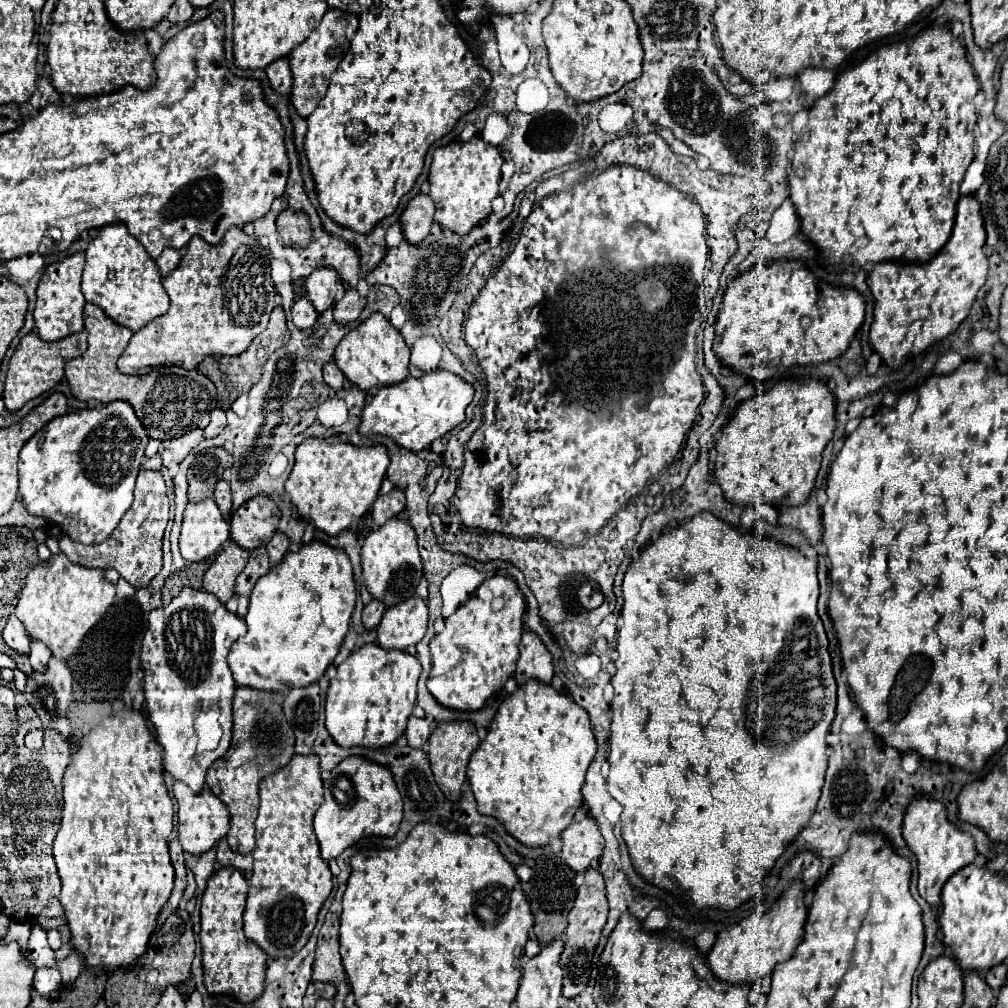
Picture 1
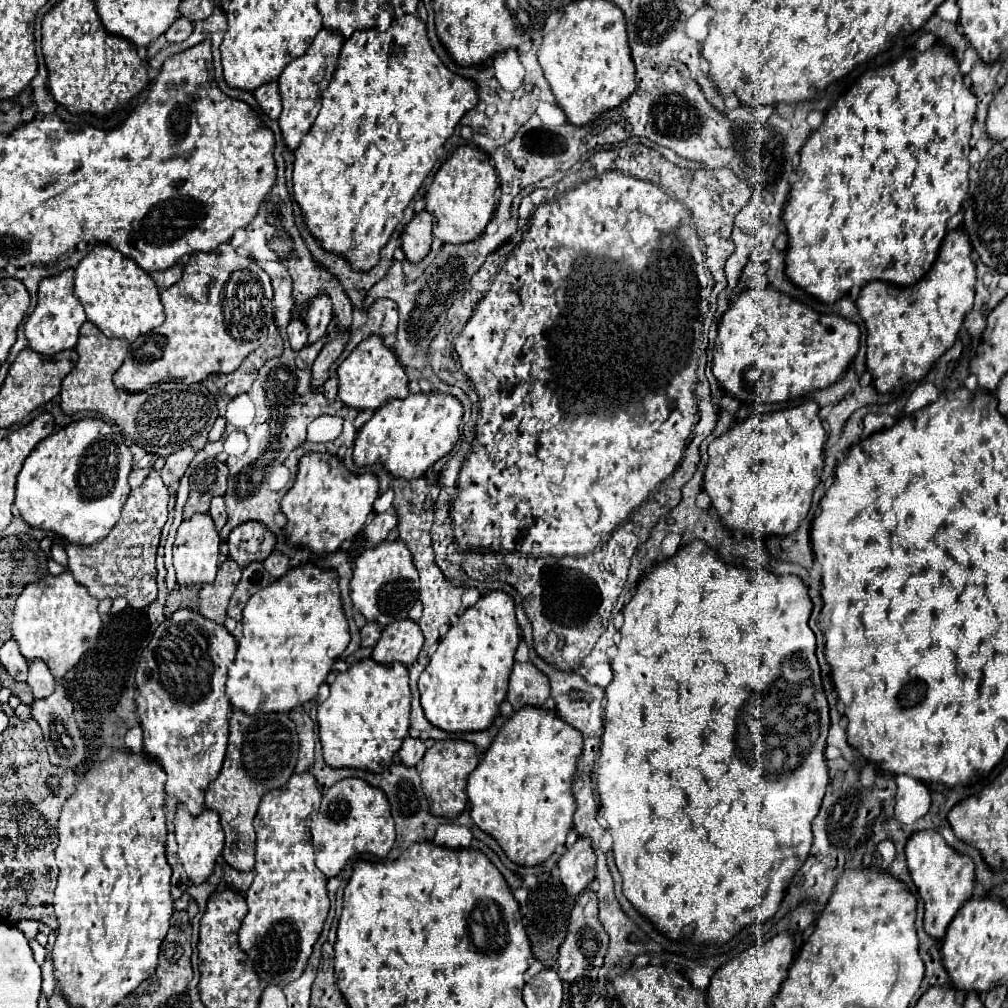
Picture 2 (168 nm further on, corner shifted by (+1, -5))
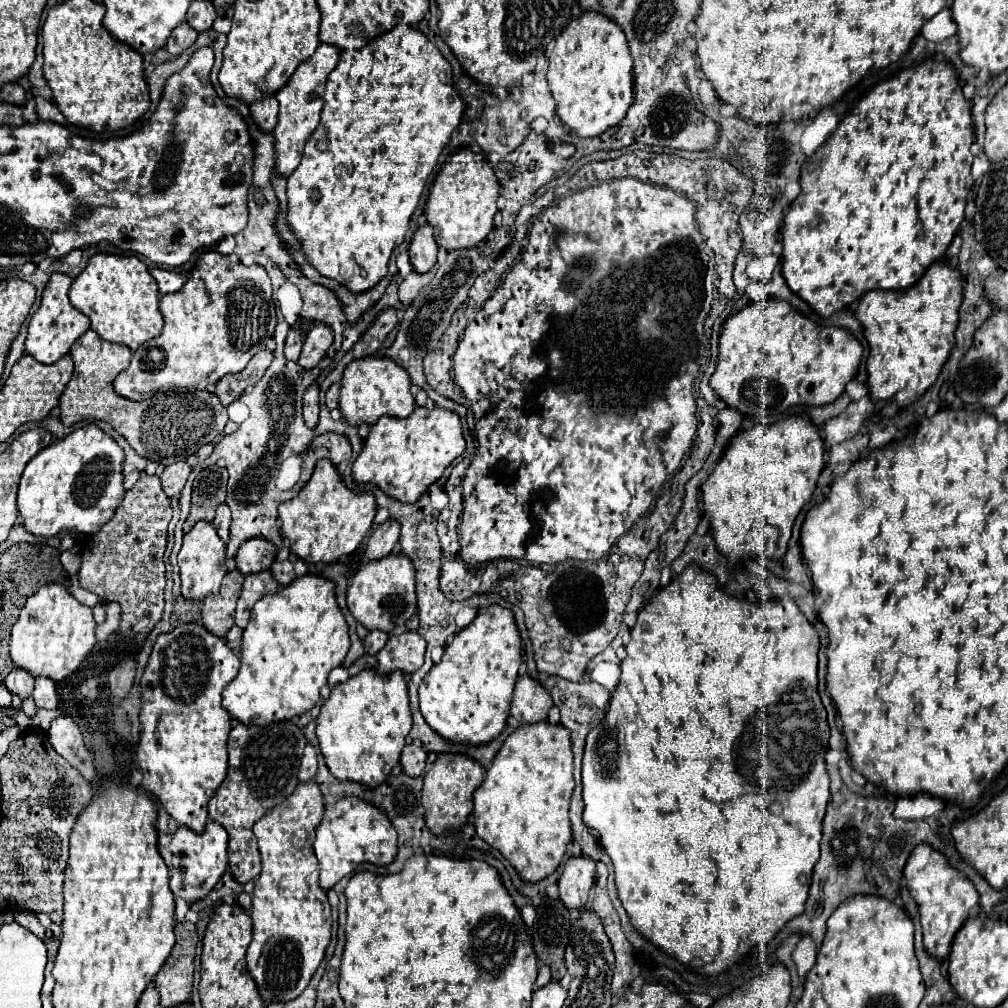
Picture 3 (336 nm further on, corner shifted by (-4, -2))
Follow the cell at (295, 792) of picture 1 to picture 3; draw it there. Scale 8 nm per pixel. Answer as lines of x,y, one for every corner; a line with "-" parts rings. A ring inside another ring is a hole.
308,780
300,782
294,794
290,794
280,806
268,810
252,828
262,854
262,872
252,892
250,916
254,922
254,938
248,946
246,960
248,960
248,972
256,980
258,992
264,1002
288,1002
296,998
308,986
330,942
330,926
332,926
330,902
326,898
326,890
320,888
318,880
320,870
312,848
314,828
320,824
322,814
324,814
324,800
320,788
316,786
314,780

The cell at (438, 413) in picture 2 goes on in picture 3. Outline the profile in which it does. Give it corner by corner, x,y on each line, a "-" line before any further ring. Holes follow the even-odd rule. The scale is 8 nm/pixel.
416,406
408,418
380,418
364,440
364,448
352,466
356,482
374,482
384,494
400,502
416,502
434,484
446,466
466,448
460,416
452,410

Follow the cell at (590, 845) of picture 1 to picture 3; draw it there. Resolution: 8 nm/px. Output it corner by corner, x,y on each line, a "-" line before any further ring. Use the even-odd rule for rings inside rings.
584,854
572,856
564,864
564,872
558,880
560,900
564,902
564,906
580,910
588,900
594,880
596,880
596,860

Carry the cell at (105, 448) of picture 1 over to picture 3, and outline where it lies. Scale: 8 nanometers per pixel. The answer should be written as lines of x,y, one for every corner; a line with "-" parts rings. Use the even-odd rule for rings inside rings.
84,424
76,428
66,438
56,440
46,446
40,454
28,462
20,486
18,486
18,512
22,516
24,528
36,536
56,536
58,532
80,532
80,534
96,534
116,512
124,498
124,450
96,424

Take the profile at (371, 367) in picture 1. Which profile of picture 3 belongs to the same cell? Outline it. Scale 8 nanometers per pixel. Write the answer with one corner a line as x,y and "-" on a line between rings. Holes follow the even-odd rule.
364,356
360,360
354,360
346,366
342,382
340,382
340,412
342,416
350,422
350,424
374,424
380,416
388,414
388,416
398,416
398,418
406,418
408,414
412,414
414,410
414,396
410,392
410,376
404,372
402,366
398,366
392,358
380,358
380,356

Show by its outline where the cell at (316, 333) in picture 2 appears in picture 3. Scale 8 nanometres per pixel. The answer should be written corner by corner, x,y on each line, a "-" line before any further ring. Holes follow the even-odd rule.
314,322
312,330
308,332
306,340
304,340
304,348
302,348
302,354
300,354
300,366
306,366
306,368
314,368
322,356
326,354
326,350
330,348
334,340
334,334
332,334
332,328
326,326
324,322

